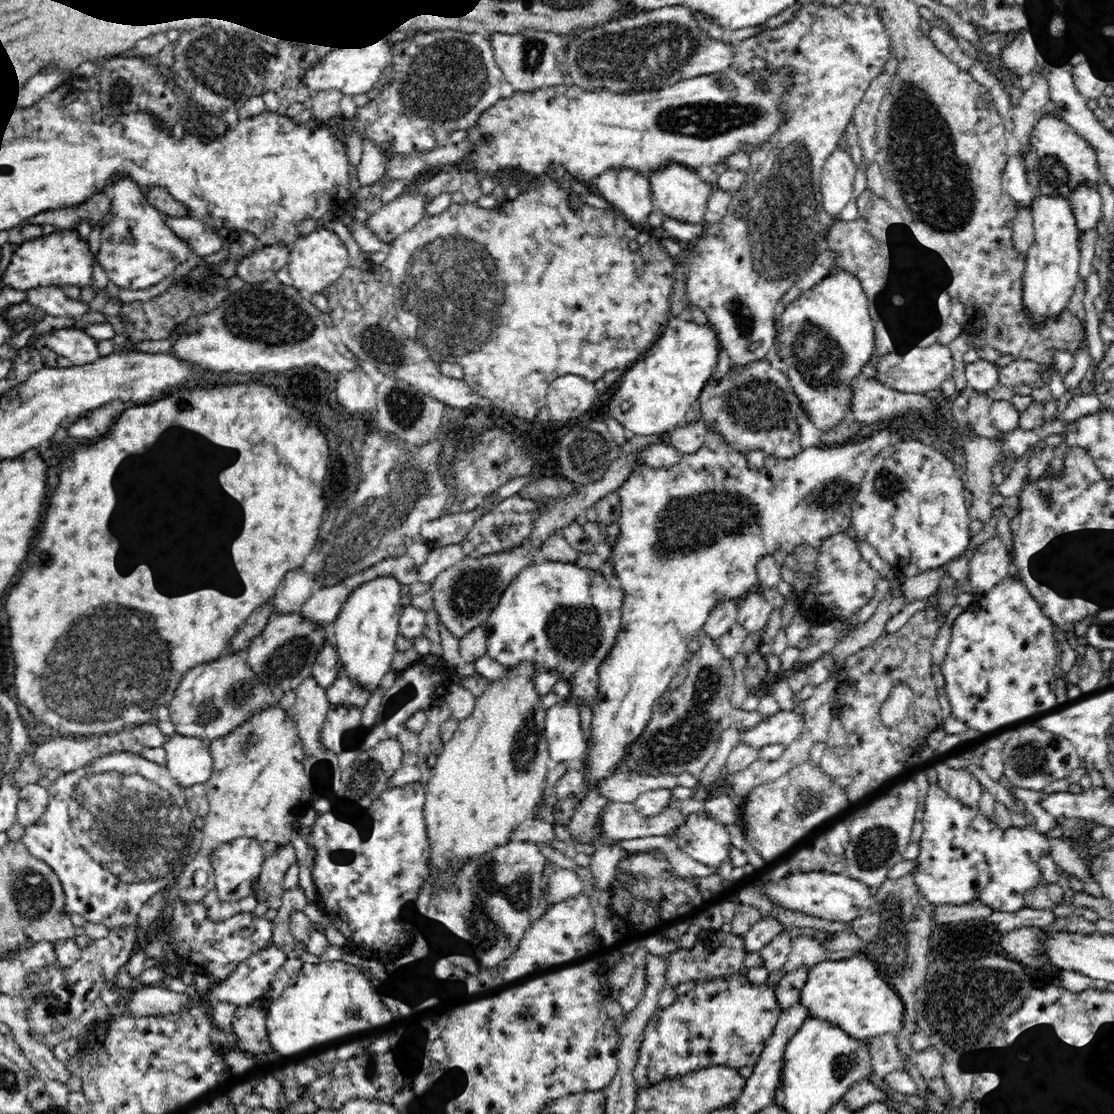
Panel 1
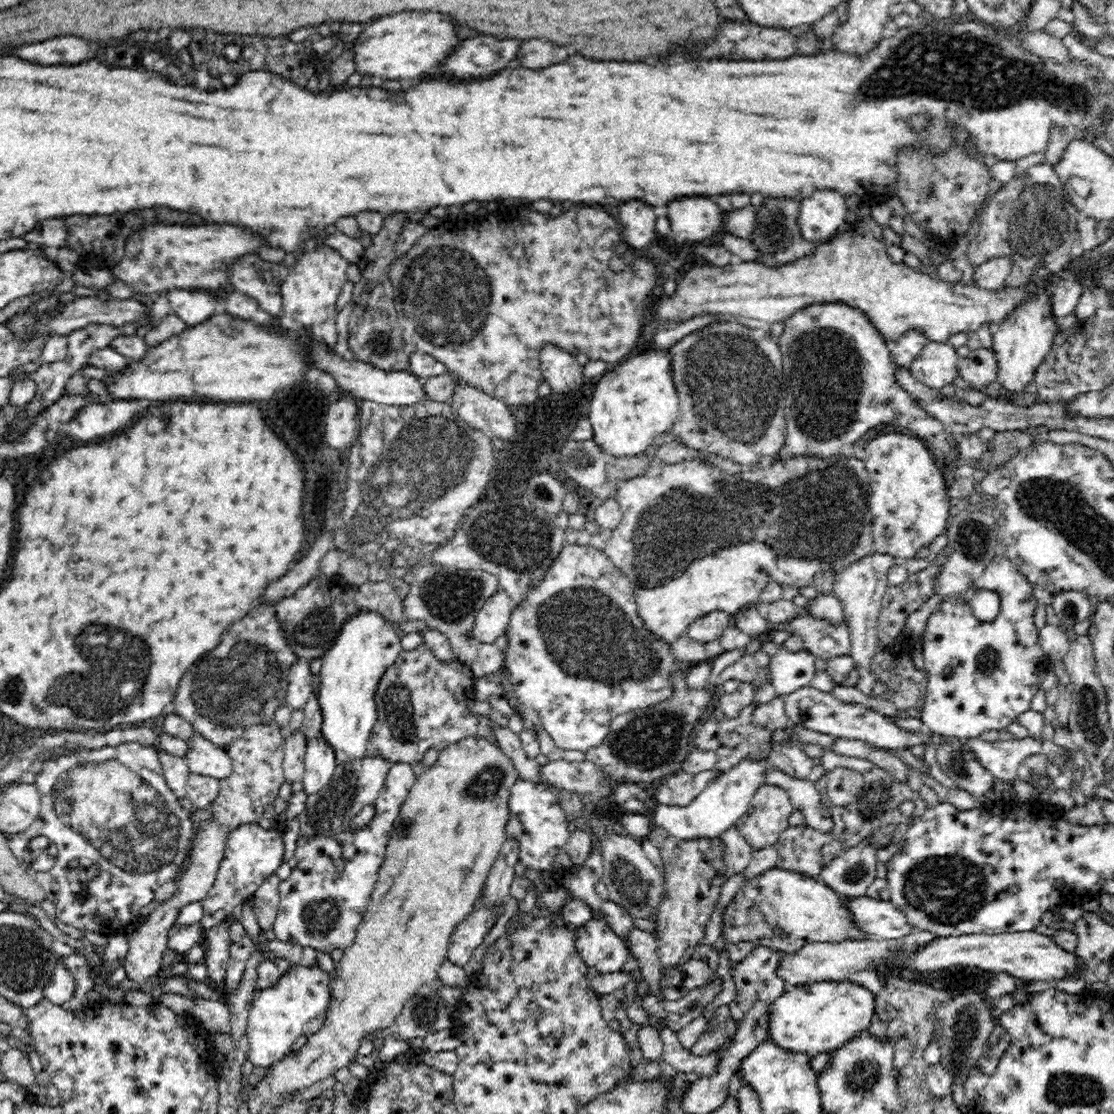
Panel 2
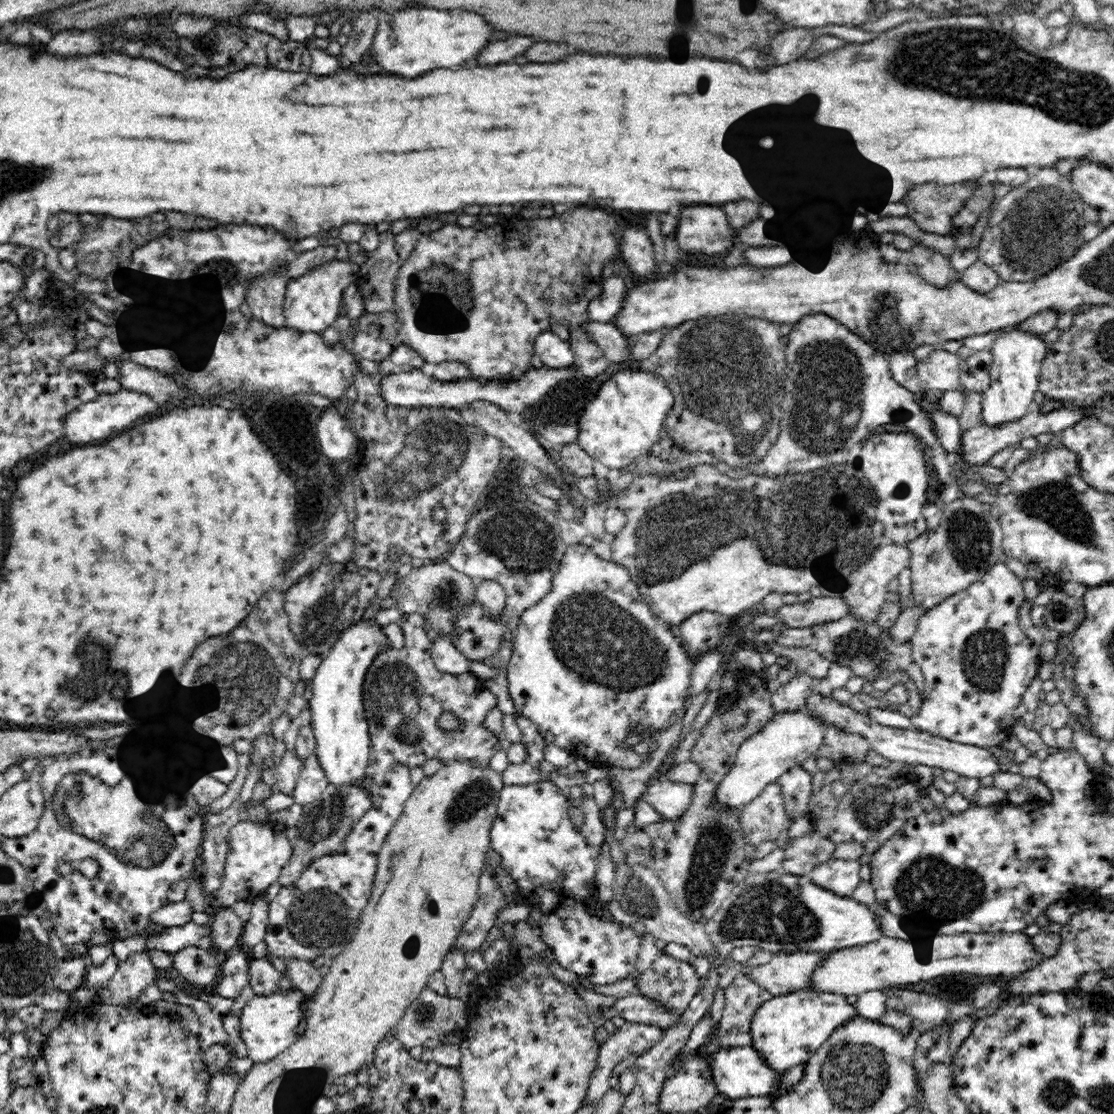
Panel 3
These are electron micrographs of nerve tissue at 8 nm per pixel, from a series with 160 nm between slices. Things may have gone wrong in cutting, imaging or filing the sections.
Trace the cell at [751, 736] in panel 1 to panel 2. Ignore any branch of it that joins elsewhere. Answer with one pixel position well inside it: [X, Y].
[820, 712]

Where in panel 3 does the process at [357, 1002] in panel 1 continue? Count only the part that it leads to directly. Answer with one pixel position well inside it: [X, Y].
[268, 1023]

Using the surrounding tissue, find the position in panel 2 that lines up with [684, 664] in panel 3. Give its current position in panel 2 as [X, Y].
[684, 664]

